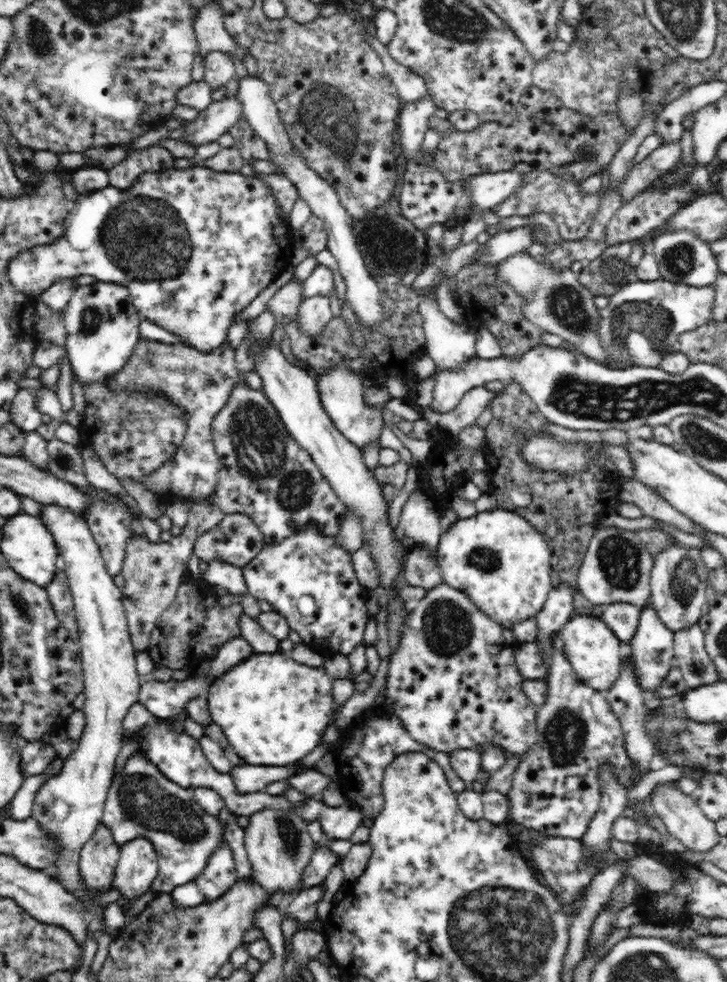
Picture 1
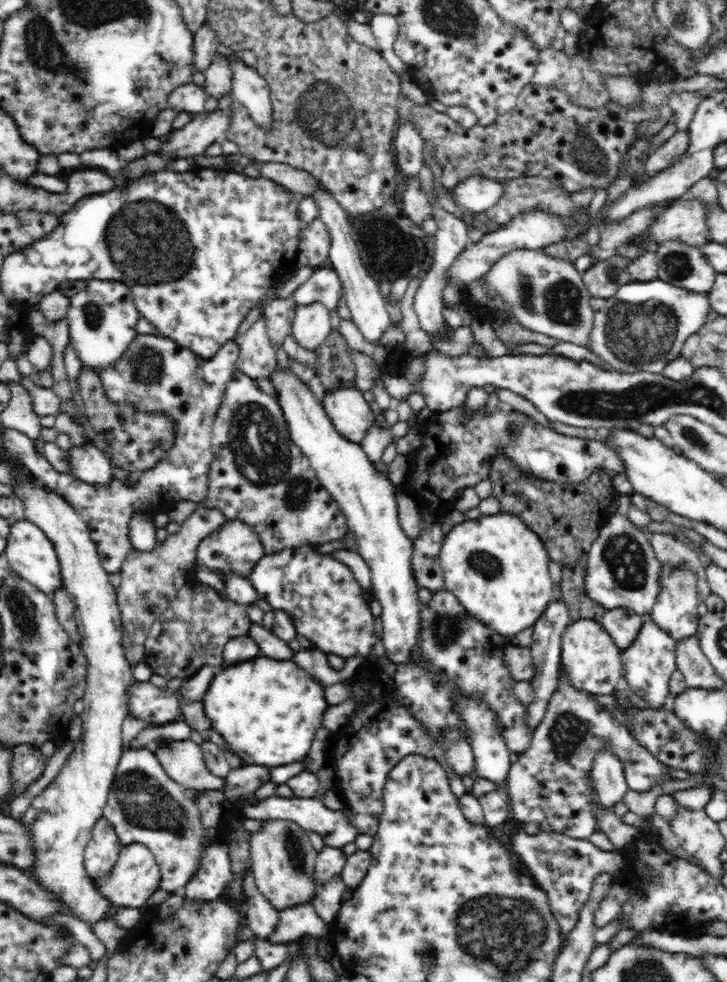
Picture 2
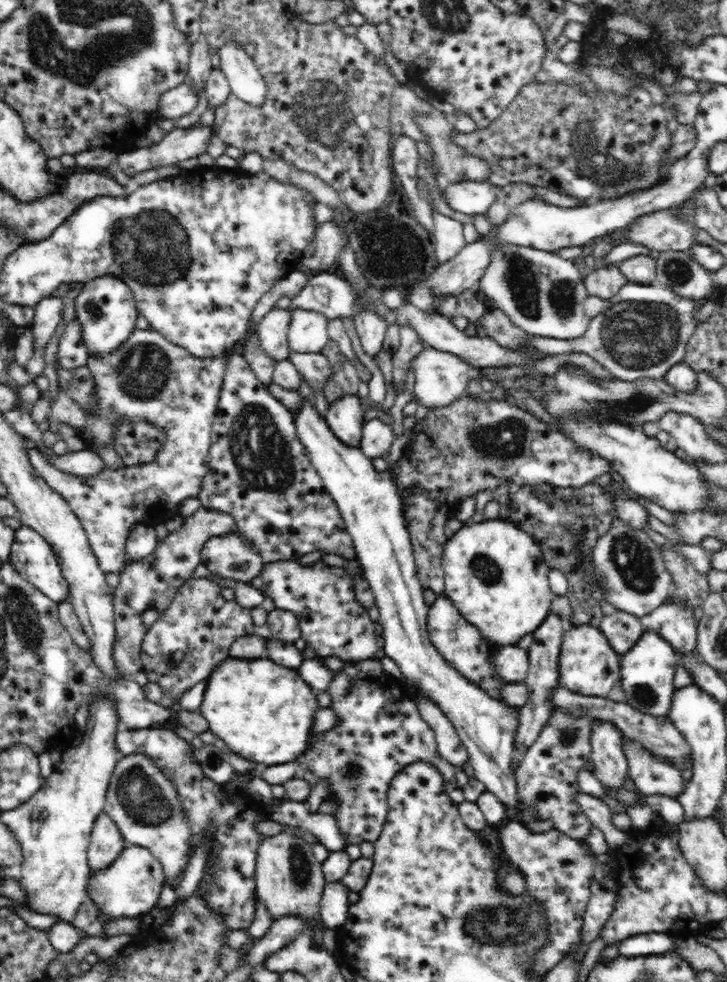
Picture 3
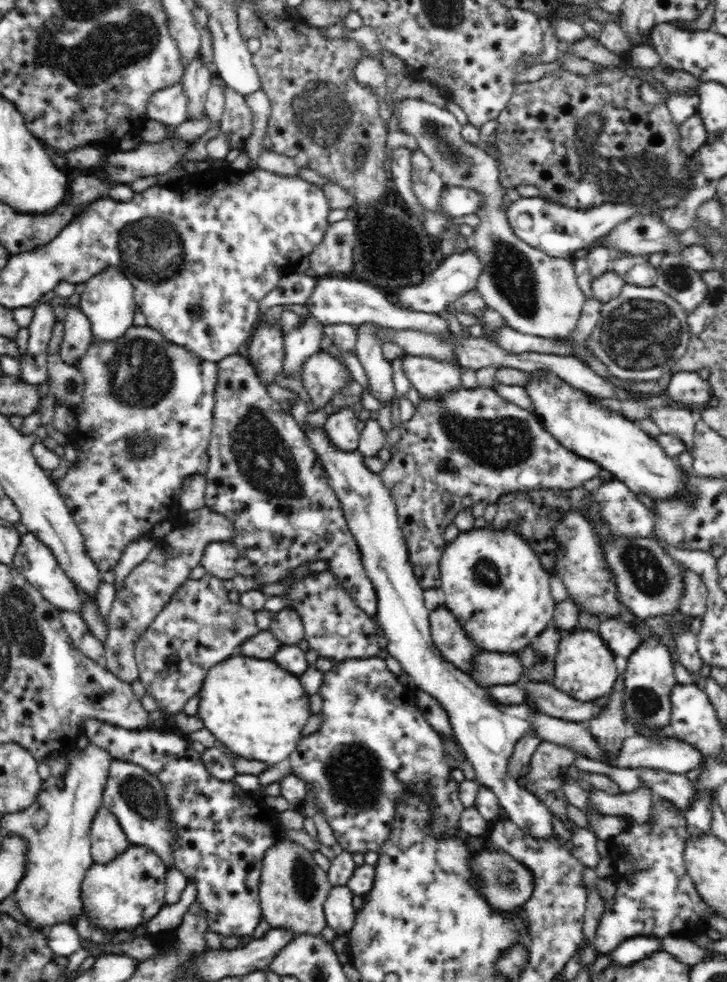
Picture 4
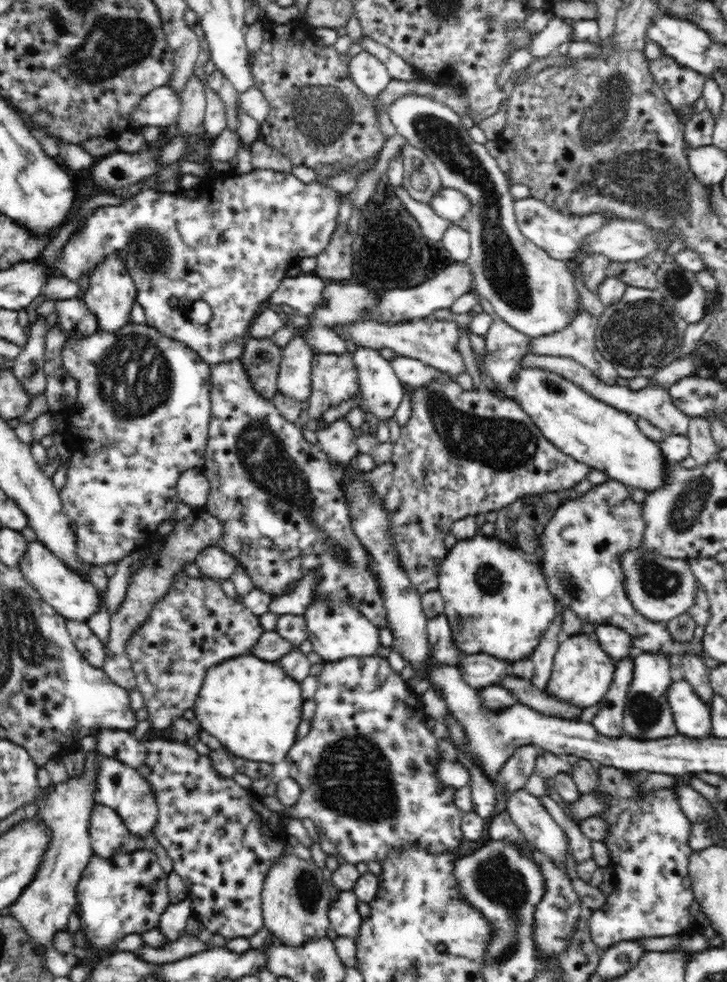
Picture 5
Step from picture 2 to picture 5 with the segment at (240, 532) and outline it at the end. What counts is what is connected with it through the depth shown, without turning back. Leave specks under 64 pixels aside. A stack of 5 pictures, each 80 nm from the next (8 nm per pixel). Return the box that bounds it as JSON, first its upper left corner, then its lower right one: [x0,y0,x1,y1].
[195,546,241,581]

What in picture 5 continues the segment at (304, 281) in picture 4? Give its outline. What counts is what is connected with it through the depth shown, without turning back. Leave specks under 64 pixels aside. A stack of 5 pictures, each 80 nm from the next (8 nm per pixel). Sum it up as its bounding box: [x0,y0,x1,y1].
[269,274,326,320]

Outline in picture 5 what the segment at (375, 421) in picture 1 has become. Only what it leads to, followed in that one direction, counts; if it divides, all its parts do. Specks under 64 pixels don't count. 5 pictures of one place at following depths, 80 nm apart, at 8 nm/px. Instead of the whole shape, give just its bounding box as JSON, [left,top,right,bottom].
[315,417,359,466]

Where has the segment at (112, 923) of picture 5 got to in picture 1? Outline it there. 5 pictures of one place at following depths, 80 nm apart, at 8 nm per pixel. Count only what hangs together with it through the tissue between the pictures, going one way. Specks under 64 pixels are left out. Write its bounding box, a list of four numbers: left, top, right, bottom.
[111,838,158,900]

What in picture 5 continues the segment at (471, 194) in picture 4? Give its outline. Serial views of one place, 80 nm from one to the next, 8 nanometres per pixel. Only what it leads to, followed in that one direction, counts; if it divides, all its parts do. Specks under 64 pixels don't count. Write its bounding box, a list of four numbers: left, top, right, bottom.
[429,187,472,223]

